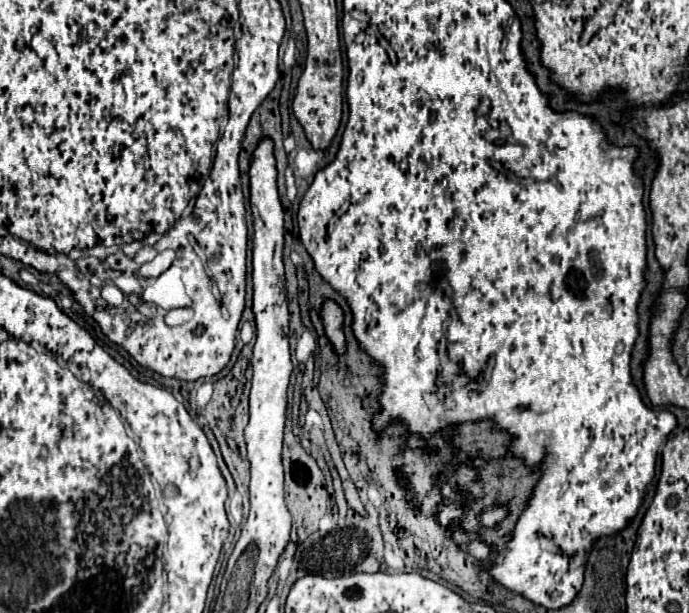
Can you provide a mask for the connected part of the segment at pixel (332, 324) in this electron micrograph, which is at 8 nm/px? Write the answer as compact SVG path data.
M327 301L327 303L323 305L321 317L323 317L323 325L325 325L325 331L327 331L327 337L331 339L333 347L341 353L341 349L345 349L345 337L343 337L343 331L341 331L343 311L339 309L337 303Z

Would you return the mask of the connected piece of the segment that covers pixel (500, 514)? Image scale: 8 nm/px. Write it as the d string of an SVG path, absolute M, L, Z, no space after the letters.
M487 509L483 515L481 515L481 523L485 525L485 527L493 527L495 525L495 521L499 521L499 519L503 519L505 517L505 509Z

